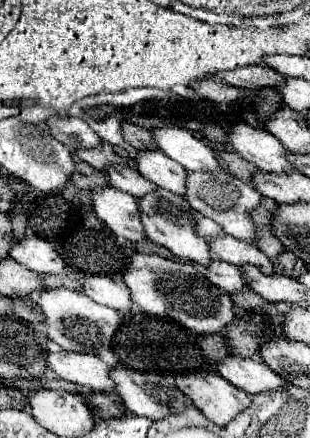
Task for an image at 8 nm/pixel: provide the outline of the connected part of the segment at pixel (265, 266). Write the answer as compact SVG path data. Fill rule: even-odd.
M224 234L224 236L210 240L210 246L212 246L212 254L216 260L224 260L234 266L252 264L264 274L270 274L270 276L274 274L274 262L254 244L248 244L248 242L242 242L238 238Z

